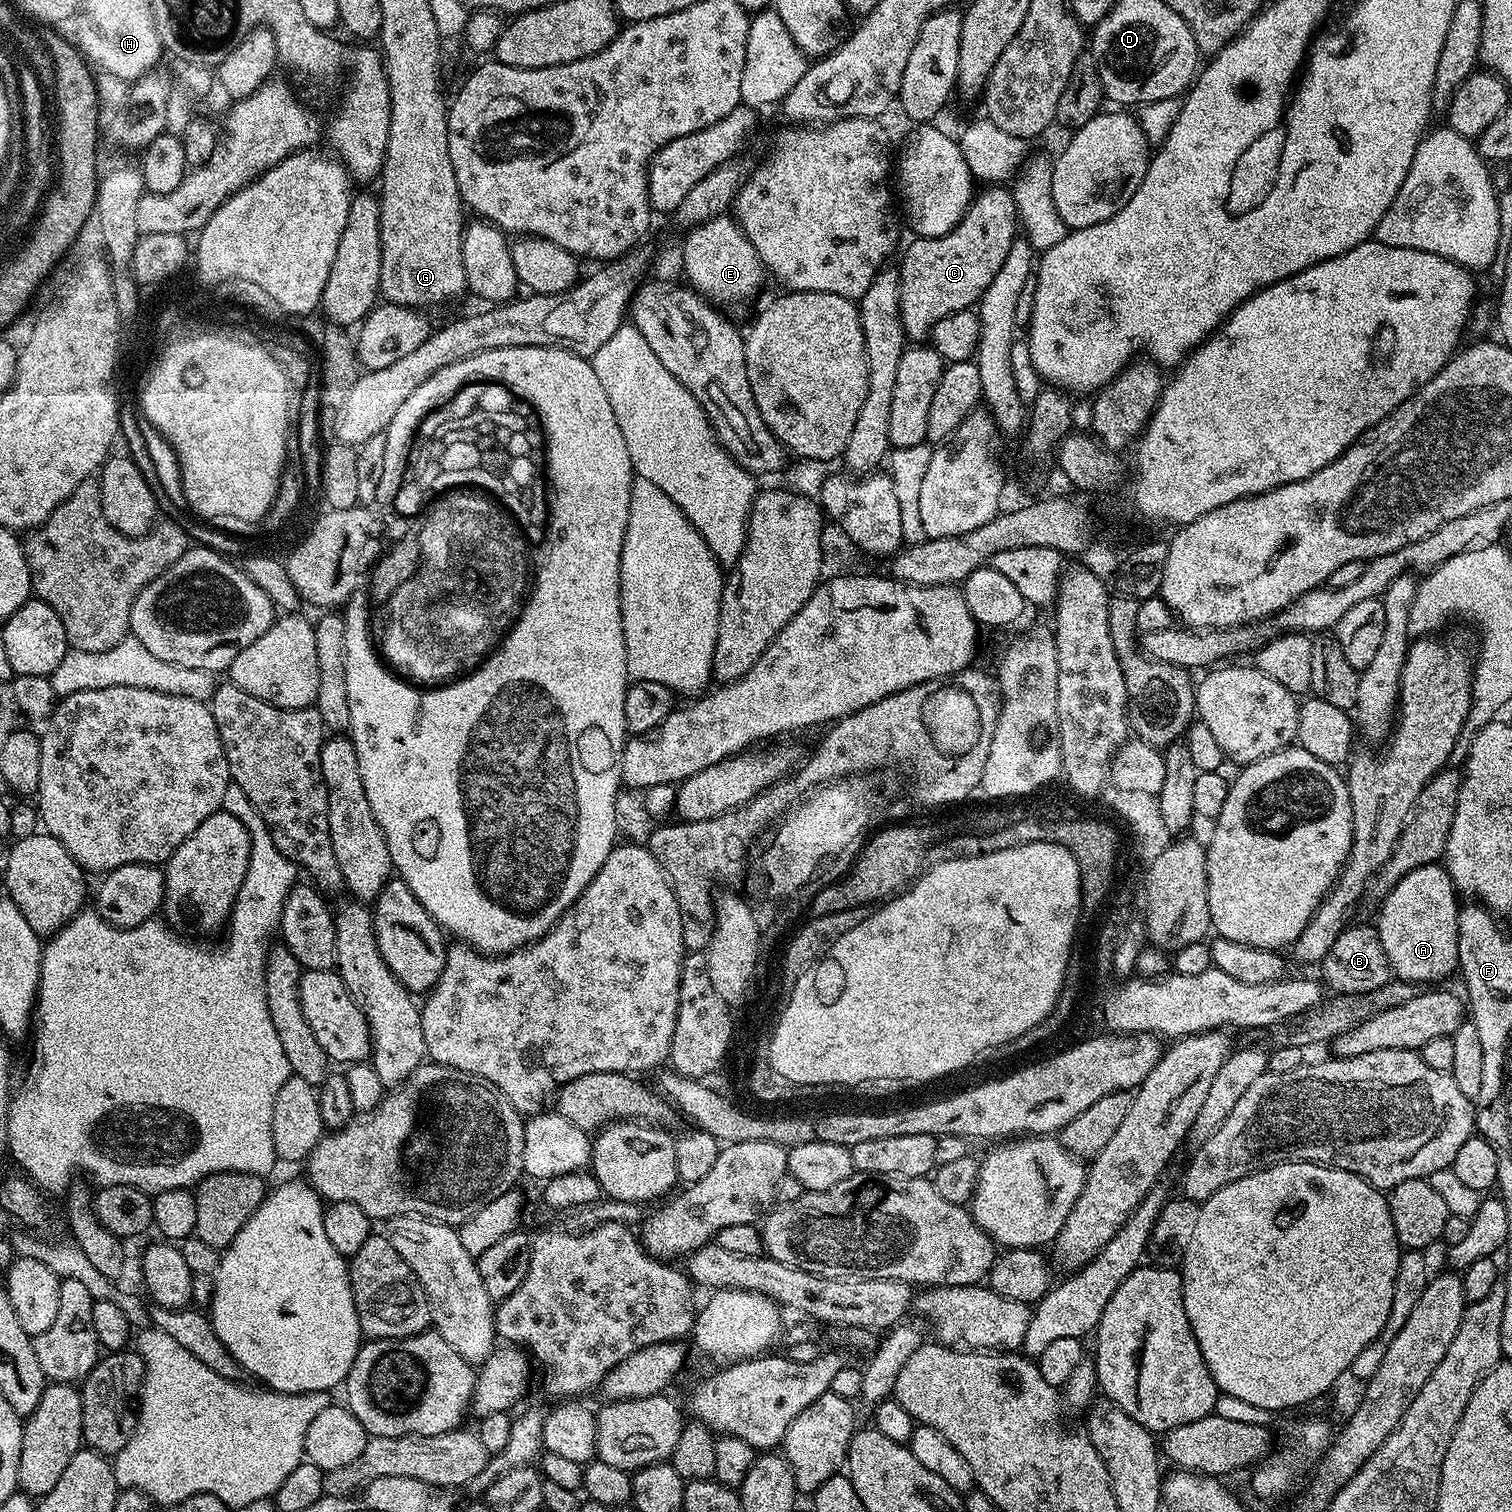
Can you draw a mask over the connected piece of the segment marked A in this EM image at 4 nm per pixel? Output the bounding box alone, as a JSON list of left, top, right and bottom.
[1374,862,1461,986]

